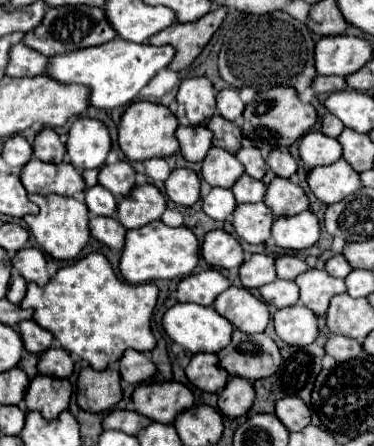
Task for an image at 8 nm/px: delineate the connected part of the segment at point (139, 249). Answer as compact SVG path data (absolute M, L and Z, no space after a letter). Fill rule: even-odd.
M153 221L145 227L127 231L119 269L129 283L149 283L157 279L187 277L199 261L199 241L187 227L167 227L163 221Z

